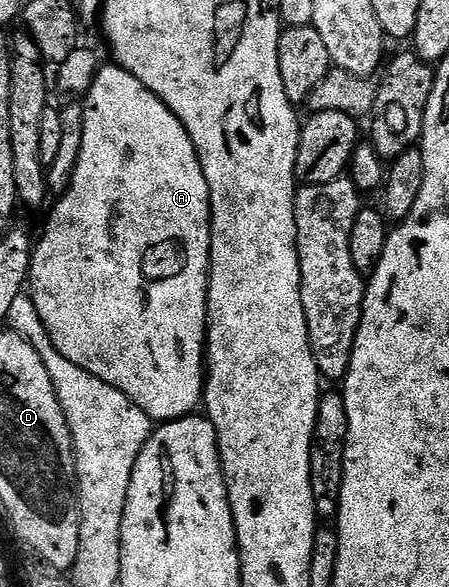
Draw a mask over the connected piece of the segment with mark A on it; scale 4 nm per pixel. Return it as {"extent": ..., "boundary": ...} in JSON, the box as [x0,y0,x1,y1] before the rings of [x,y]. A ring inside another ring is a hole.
{"extent":[30,62,212,422],"boundary":[[[108,62],[96,73],[96,78],[83,101],[84,133],[82,134],[82,154],[78,158],[78,166],[68,189],[59,197],[56,209],[44,228],[44,237],[37,239],[32,254],[32,270],[30,273],[30,294],[34,298],[34,306],[38,306],[38,314],[42,314],[42,322],[46,322],[46,330],[74,362],[74,366],[82,366],[94,378],[102,378],[110,386],[122,390],[126,398],[134,401],[153,422],[181,420],[184,416],[193,415],[201,407],[206,383],[206,337],[208,334],[208,273],[212,266],[212,203],[210,202],[210,186],[206,186],[206,174],[202,170],[202,162],[196,153],[190,134],[178,122],[178,118],[160,101],[149,88],[142,86],[134,74],[121,68],[115,62]]]}

